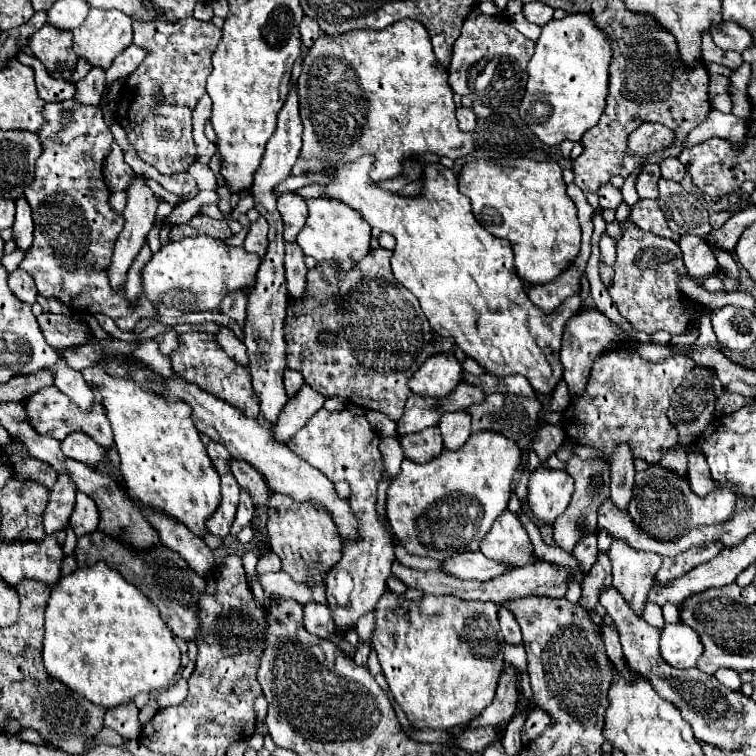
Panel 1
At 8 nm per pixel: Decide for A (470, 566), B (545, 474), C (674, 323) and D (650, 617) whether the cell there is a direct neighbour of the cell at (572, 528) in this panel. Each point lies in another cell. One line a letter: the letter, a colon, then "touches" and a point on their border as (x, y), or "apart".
A: apart
B: touches (570, 496)
C: apart
D: apart

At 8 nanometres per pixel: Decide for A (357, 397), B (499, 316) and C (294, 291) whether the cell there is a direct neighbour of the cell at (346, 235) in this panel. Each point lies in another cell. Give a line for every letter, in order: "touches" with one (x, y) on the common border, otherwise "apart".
A: touches (347, 269)
B: touches (354, 209)
C: touches (300, 247)

